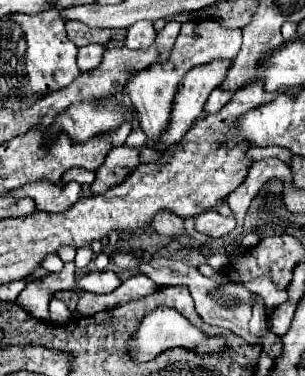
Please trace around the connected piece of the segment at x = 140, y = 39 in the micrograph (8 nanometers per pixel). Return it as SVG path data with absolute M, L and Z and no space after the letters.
M141 20L141 22L135 22L129 32L127 32L127 40L125 40L125 46L131 48L131 50L147 50L153 40L155 40L155 28L153 28L153 22L149 20Z

